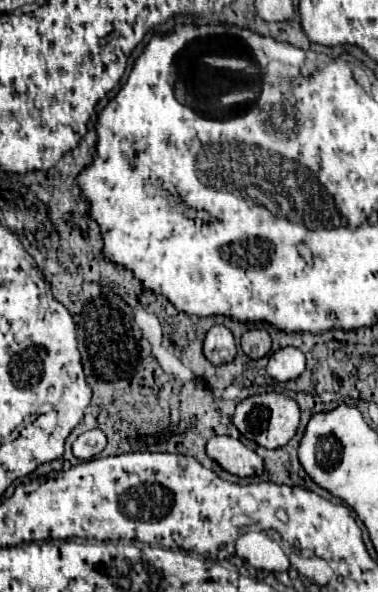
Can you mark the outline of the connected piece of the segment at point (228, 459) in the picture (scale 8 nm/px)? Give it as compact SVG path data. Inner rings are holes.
M213 436L207 444L207 456L213 458L225 472L239 478L263 474L263 460L239 440L229 436Z

